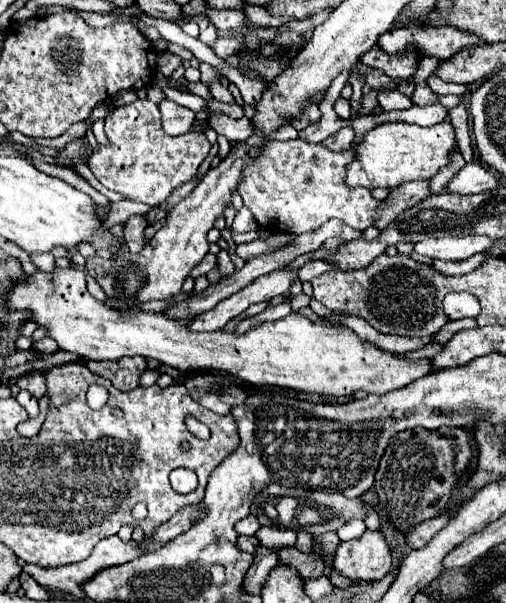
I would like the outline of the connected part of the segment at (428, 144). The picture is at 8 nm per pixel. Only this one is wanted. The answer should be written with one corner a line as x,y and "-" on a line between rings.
443,121
431,127
411,123
383,123
367,131
365,137
353,147
355,159
345,169
345,185
353,187
397,187
407,181
429,179
449,163
449,151
455,147
453,125

